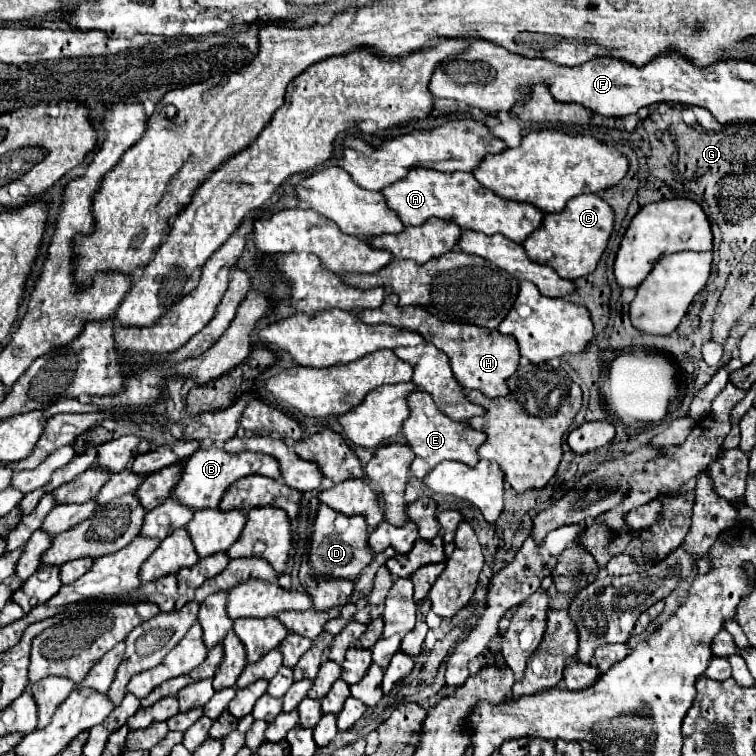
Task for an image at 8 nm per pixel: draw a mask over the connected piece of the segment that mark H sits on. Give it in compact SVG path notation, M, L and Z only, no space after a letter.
M388 293L384 303L378 309L366 309L356 313L364 323L376 325L376 323L388 323L394 327L404 327L420 333L424 341L432 343L434 347L442 349L450 357L452 371L458 379L458 383L466 389L478 389L486 397L502 397L508 393L508 377L518 371L520 367L520 349L512 335L502 335L500 331L490 331L478 325L466 325L466 323L452 323L452 321L440 321L436 315L428 313L422 307L400 307L394 293Z

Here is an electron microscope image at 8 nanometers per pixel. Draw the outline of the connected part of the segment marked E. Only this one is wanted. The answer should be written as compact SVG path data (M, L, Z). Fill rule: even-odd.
M426 391L412 393L408 397L408 403L410 403L410 417L408 421L404 421L402 433L408 445L412 447L412 451L416 453L412 467L410 467L412 475L416 475L418 479L424 479L442 461L460 461L470 467L474 467L480 461L478 447L486 441L482 431L472 429L466 421L460 423L460 421L452 421L450 417L446 417L434 403L432 395L428 395Z

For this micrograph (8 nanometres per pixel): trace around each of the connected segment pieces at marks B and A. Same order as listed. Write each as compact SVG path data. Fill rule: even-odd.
M212 445L210 449L202 447L192 457L186 459L180 483L174 487L174 491L172 491L170 497L176 499L176 501L180 501L182 505L192 507L194 511L218 507L224 491L236 479L252 475L252 473L264 475L264 477L270 477L270 479L280 479L280 465L276 465L274 457L268 457L264 453L248 453L248 451L244 451L244 453L228 453L224 449L218 449L216 445Z
M412 169L406 179L396 181L394 185L388 185L382 189L384 197L388 199L388 205L400 215L404 225L422 225L430 217L437 217L446 221L458 223L462 229L470 231L482 231L486 235L500 233L514 243L522 243L532 235L536 229L542 227L544 213L536 209L532 203L520 203L520 201L508 201L486 189L476 181L472 173L440 173L432 169Z

